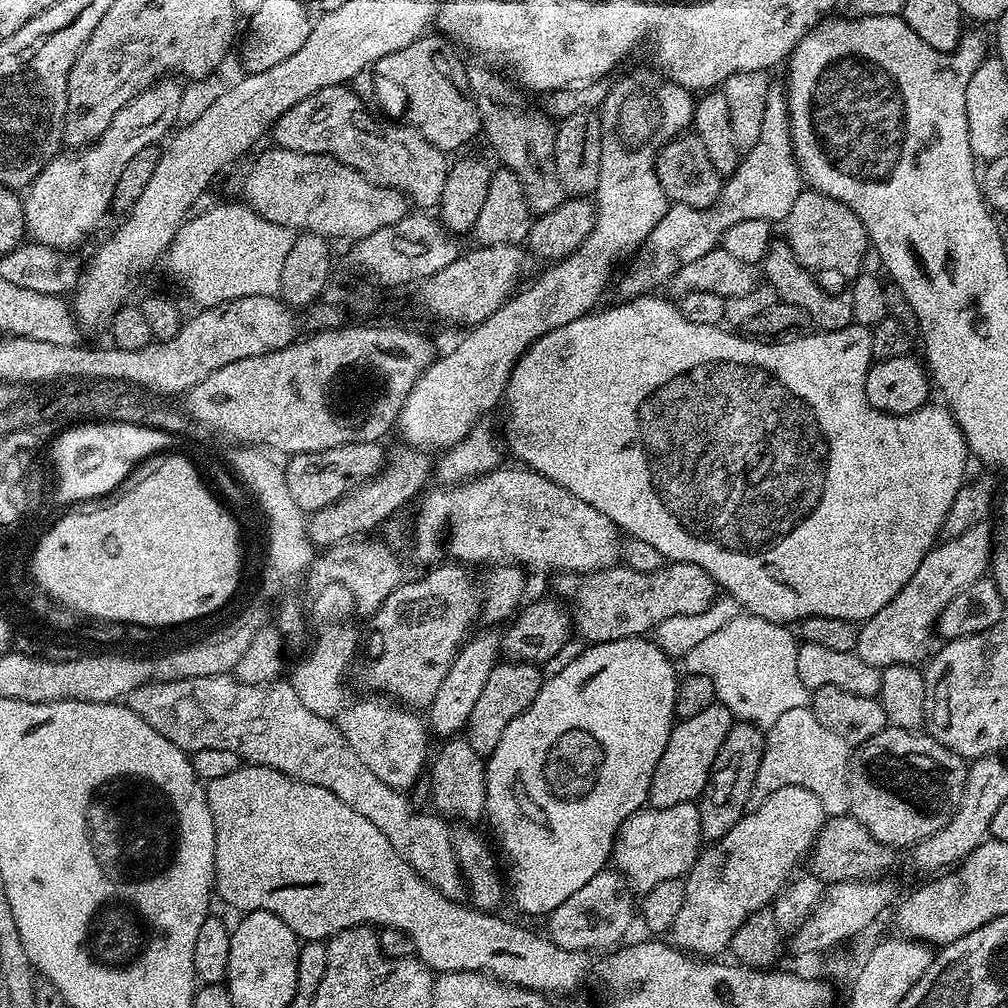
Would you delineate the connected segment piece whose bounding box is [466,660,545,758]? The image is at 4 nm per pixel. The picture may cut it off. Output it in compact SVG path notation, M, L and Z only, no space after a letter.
M508 660L497 662L494 670L490 670L490 679L486 681L486 687L482 689L482 695L478 702L474 702L474 710L470 710L466 739L478 754L485 758L492 755L494 746L502 739L506 726L518 718L538 698L538 690L544 684L545 677L541 669L535 664L527 664L524 660Z

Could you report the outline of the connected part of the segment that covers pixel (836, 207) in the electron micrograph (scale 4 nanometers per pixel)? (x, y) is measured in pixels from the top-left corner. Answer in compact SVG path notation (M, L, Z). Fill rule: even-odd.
M802 190L791 207L789 216L782 221L782 228L786 235L786 242L790 250L794 250L794 258L804 268L820 272L837 272L840 276L855 278L860 275L864 267L864 256L869 250L868 235L854 210L834 198L830 198L821 192Z

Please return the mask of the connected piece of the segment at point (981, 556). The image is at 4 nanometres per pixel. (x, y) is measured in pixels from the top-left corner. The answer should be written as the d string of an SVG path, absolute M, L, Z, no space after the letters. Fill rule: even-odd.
M985 522L970 526L970 530L947 537L943 541L945 544L937 543L925 554L918 570L914 570L914 578L910 578L910 582L906 582L906 586L902 586L902 590L898 590L898 594L894 594L894 598L890 598L890 602L882 606L882 610L878 610L878 614L859 625L855 654L862 658L862 662L868 662L870 666L883 670L899 664L919 665L929 655L933 647L932 636L937 631L937 620L943 614L944 607L972 583L985 579L989 571L994 551L994 528L990 525L991 523Z

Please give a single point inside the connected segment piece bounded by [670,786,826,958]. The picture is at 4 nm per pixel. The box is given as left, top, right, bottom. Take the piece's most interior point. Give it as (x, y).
(736, 876)

